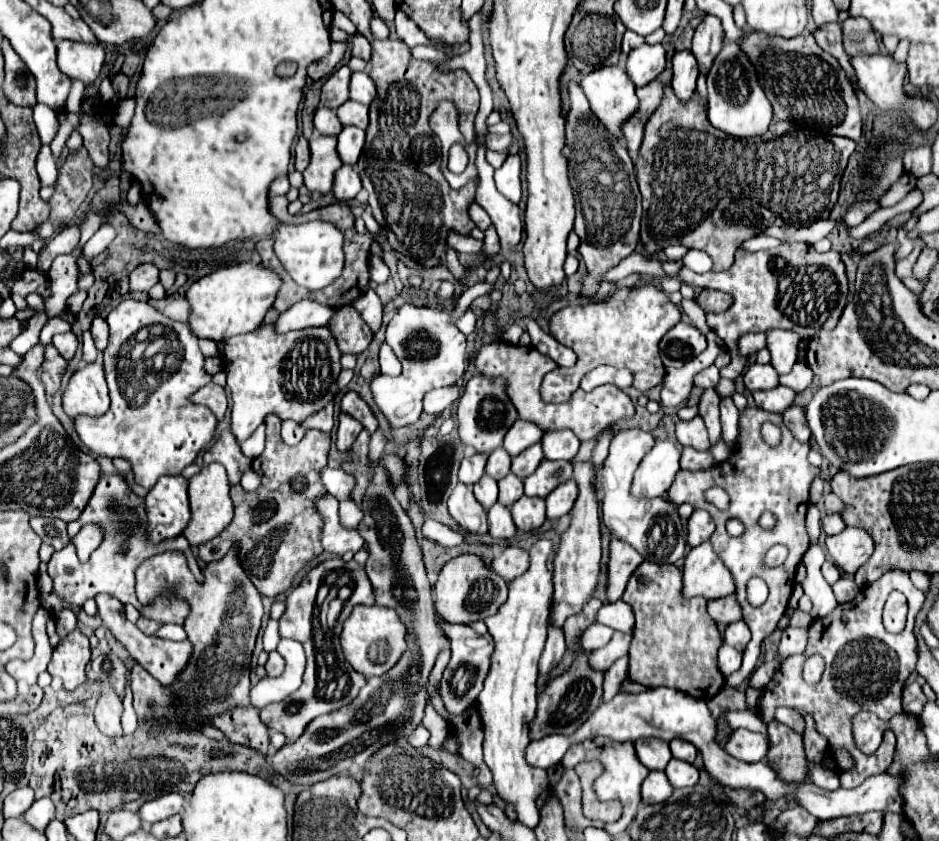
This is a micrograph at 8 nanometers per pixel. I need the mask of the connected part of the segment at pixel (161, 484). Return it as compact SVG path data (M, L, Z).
M160 477L158 483L144 497L146 505L146 537L150 545L164 539L178 537L190 521L188 479Z

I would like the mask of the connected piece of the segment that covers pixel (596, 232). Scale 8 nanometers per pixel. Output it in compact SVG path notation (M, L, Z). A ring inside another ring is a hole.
M570 83L570 113L566 123L566 149L570 183L576 189L576 223L574 231L580 237L578 253L588 267L582 293L586 297L598 291L600 275L610 267L618 265L628 257L638 243L642 197L638 191L634 163L626 147L600 125L596 115L590 111L588 99L582 95L578 83Z

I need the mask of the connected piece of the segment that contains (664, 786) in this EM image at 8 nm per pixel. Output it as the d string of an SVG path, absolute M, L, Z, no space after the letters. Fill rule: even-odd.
M650 771L650 775L642 783L642 803L654 805L662 803L672 795L672 785L666 779L664 771Z

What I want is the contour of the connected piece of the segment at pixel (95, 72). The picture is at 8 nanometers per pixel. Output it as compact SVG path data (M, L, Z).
M60 41L58 43L58 67L72 79L92 83L100 75L104 65L104 47L100 43L88 45L82 41Z

